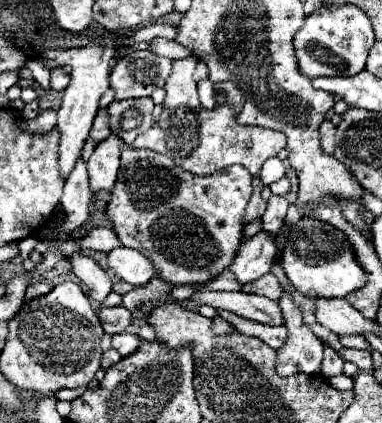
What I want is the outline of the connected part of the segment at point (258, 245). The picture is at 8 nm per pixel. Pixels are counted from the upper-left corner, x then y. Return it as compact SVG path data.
M265 232L255 234L251 240L243 242L233 260L233 274L239 284L255 282L271 270L275 260L273 238Z

